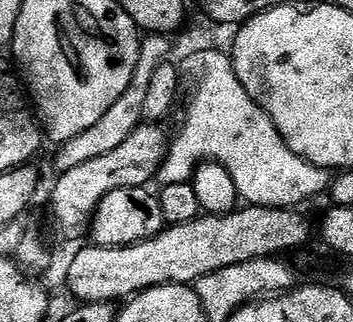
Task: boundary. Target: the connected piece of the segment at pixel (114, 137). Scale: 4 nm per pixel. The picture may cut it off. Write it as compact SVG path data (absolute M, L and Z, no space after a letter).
M147 34L142 37L139 46L139 57L137 58L137 70L133 70L133 82L129 82L129 90L105 110L104 116L85 134L77 134L77 138L69 138L64 144L58 145L59 153L55 156L56 169L59 172L68 172L73 170L73 166L81 166L84 162L89 162L89 158L101 158L101 154L109 154L117 150L117 146L122 146L129 139L129 134L137 130L139 125L144 123L143 115L145 114L145 98L149 94L149 82L153 79L153 74L163 64L168 63L171 52L171 44L166 35Z

